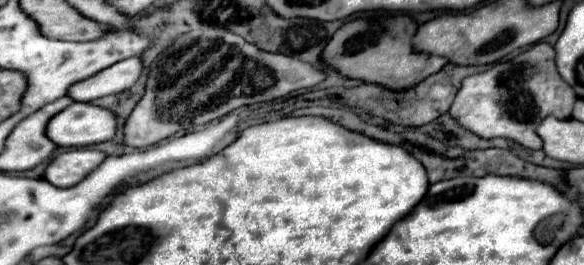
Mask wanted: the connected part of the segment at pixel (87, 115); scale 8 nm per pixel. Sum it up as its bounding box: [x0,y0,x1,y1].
[48,104,116,148]

